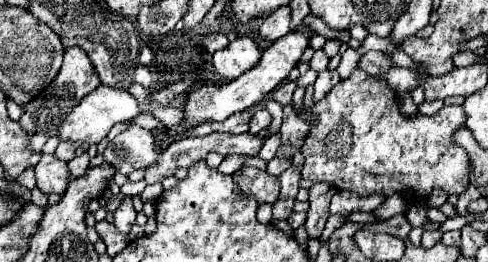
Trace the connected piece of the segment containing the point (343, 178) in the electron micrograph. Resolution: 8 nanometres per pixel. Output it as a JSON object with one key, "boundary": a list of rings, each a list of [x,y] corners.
{"boundary":[[[355,70],[349,78],[335,84],[325,98],[317,100],[309,108],[301,108],[297,114],[309,124],[309,134],[301,146],[281,144],[277,150],[279,158],[293,158],[297,152],[305,156],[303,178],[309,182],[329,182],[337,190],[349,190],[357,196],[403,192],[411,198],[427,198],[433,188],[445,192],[461,194],[469,184],[469,156],[467,152],[453,142],[453,132],[457,126],[465,124],[463,106],[443,106],[435,116],[403,116],[399,112],[397,94],[383,80]]]}

